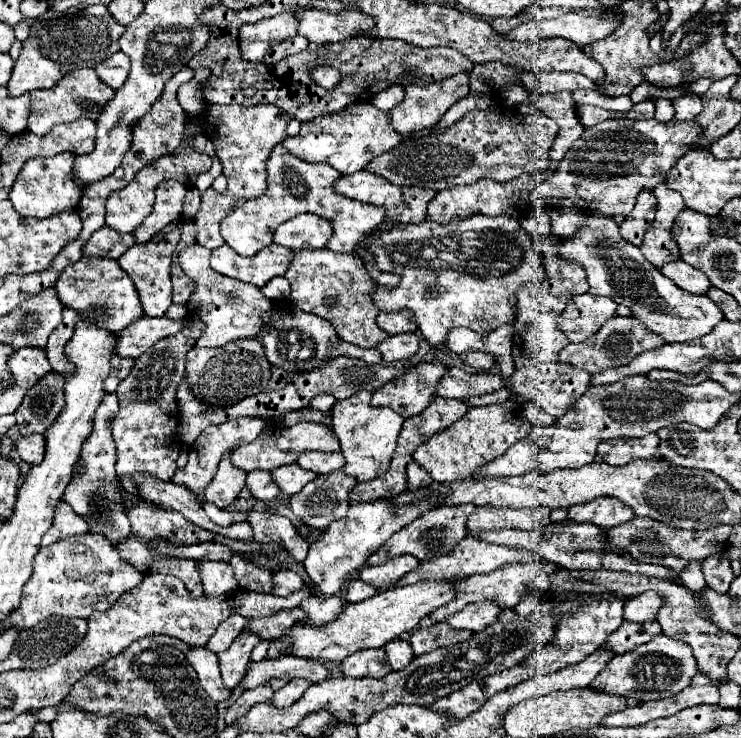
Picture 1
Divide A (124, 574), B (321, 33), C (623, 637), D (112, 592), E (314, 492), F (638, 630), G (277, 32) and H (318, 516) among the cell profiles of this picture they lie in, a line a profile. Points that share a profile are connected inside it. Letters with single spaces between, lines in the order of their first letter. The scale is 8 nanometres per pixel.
A D
B
C F
E H
G

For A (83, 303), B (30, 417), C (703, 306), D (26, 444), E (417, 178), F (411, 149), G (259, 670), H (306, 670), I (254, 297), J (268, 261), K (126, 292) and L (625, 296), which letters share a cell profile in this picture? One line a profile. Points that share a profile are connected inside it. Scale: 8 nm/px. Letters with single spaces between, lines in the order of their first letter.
A K
B
C L
D
E F
G H
I
J

